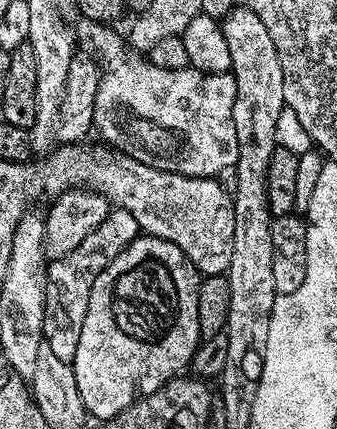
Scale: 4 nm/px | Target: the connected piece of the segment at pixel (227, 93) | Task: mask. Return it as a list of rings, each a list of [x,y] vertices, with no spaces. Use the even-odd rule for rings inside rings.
[[[103,23],[92,24],[91,45],[95,48],[94,56],[101,66],[99,74],[99,86],[97,87],[97,99],[93,103],[93,126],[94,132],[100,133],[104,137],[106,144],[112,150],[122,151],[126,156],[132,157],[134,161],[140,161],[142,165],[147,165],[151,169],[159,169],[162,173],[176,173],[182,177],[214,177],[218,178],[219,173],[234,170],[237,163],[237,131],[233,128],[233,103],[237,95],[235,79],[230,72],[226,73],[203,73],[199,69],[185,68],[177,71],[165,71],[165,67],[152,65],[146,56],[140,55],[136,50],[129,47],[128,42],[119,33],[114,33],[114,28]]]

